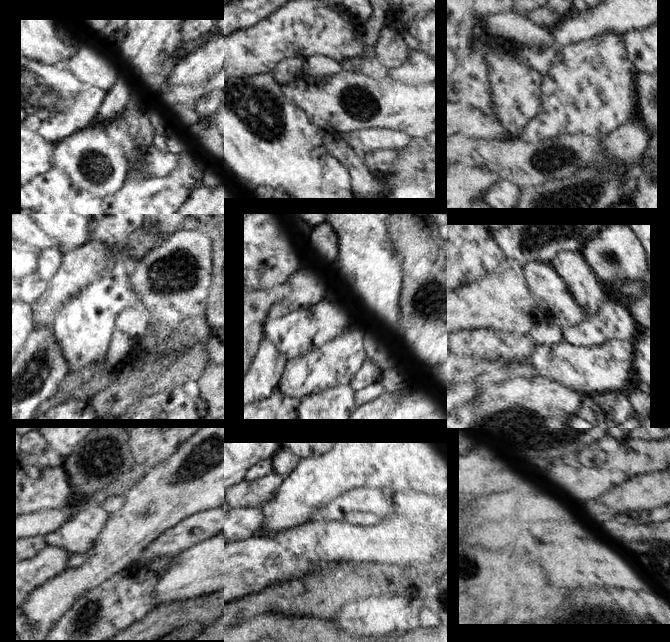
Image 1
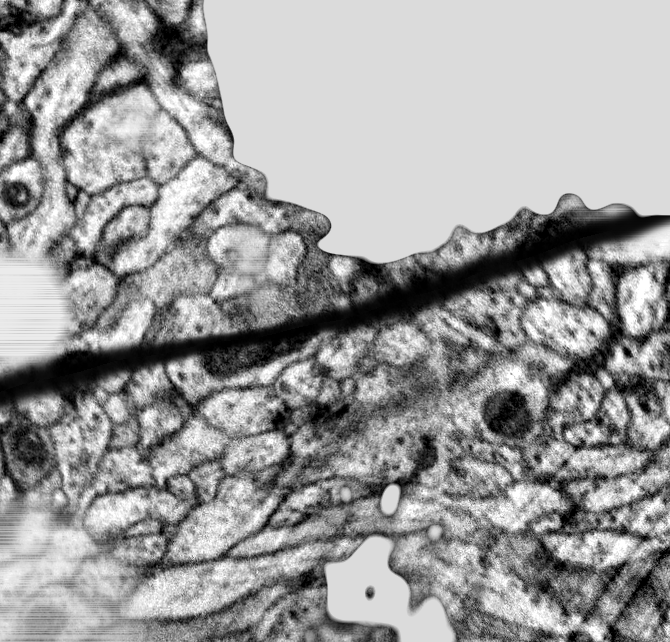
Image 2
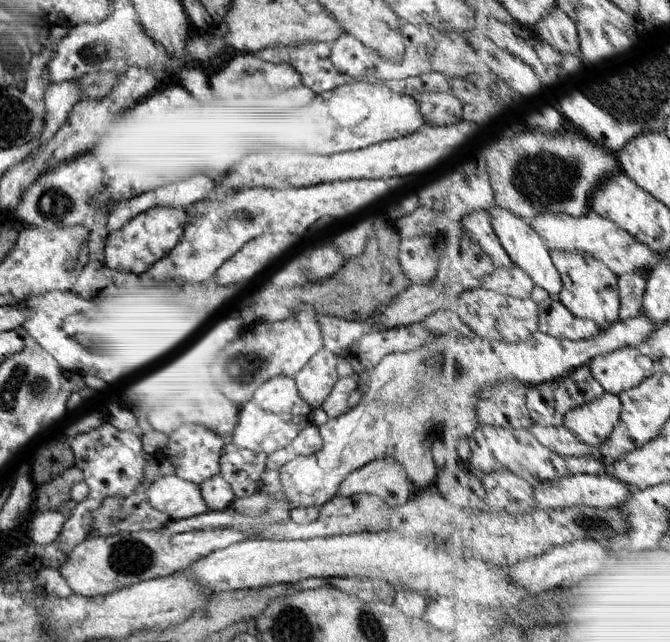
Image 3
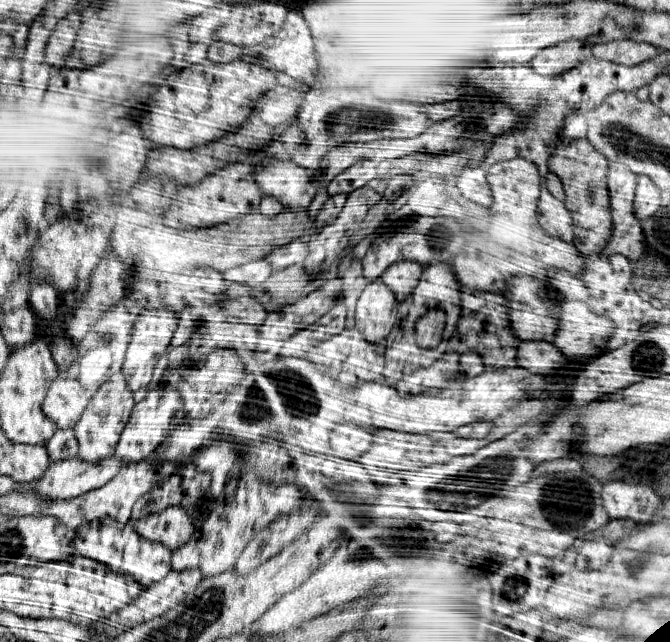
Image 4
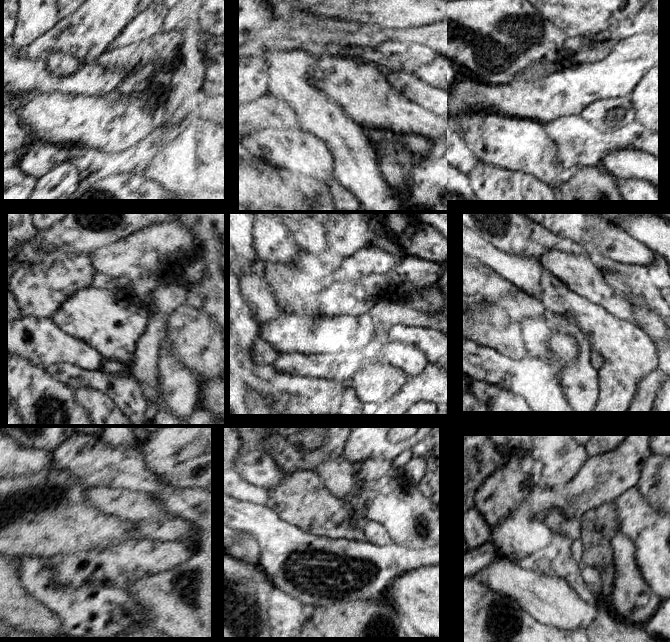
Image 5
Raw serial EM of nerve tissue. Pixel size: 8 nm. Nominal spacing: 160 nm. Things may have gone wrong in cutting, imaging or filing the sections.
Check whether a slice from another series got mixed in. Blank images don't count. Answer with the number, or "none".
none

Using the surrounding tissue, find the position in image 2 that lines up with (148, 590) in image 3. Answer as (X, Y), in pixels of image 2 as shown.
(135, 608)

